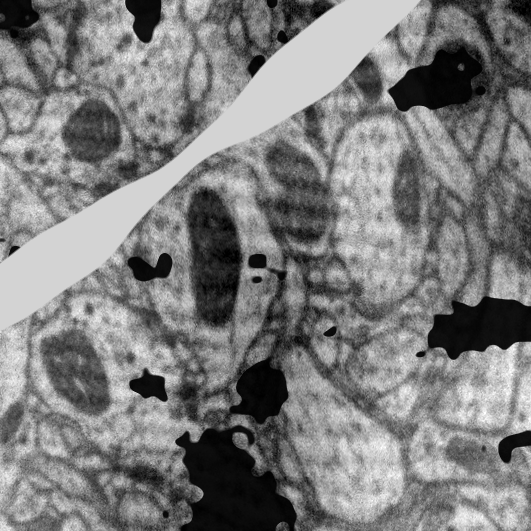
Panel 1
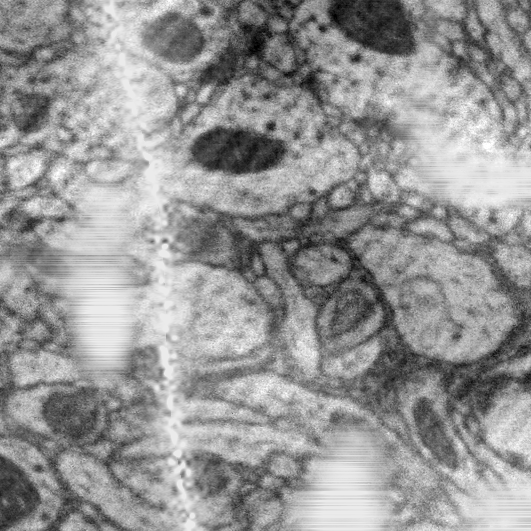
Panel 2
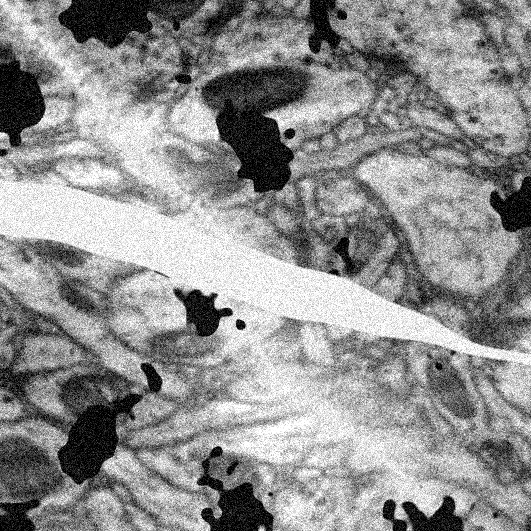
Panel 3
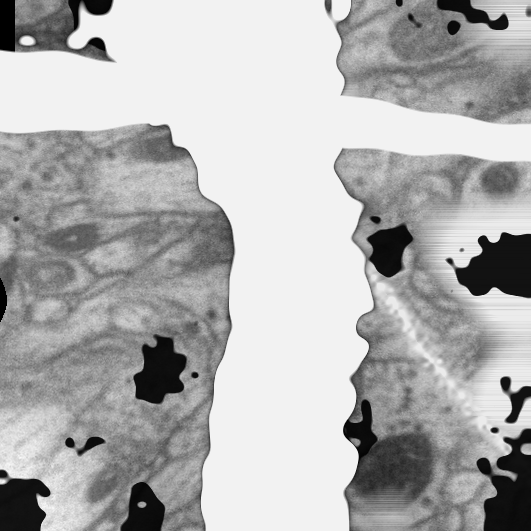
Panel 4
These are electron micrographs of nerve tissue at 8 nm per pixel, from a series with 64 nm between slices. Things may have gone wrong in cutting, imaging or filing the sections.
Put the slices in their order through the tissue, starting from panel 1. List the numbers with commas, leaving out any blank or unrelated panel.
1, 3, 2, 4

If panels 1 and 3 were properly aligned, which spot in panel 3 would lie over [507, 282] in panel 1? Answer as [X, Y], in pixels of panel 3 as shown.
[282, 438]

